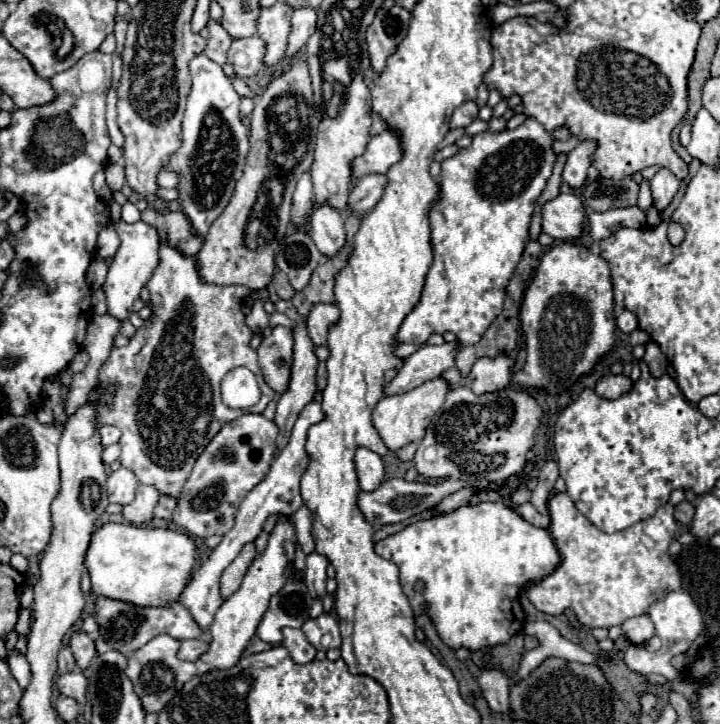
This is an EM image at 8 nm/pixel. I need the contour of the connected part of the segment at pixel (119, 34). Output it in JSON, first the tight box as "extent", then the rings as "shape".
{"extent":[113,19,128,55],"shape":[[[122,19],[116,23],[116,26],[114,29],[113,34],[117,41],[116,53],[119,55],[122,54],[123,49],[124,49],[127,28],[128,28],[128,22],[126,21],[126,19]]]}

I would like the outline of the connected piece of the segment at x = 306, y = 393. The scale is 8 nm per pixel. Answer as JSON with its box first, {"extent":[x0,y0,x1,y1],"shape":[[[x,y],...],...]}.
{"extent":[275,319,319,453],"shape":[[[301,319],[295,325],[295,347],[293,347],[293,369],[291,369],[291,383],[287,393],[283,393],[277,401],[277,413],[275,413],[275,423],[279,427],[279,439],[277,439],[277,453],[287,445],[287,439],[291,435],[291,429],[299,417],[299,413],[305,409],[305,405],[313,399],[317,391],[317,365],[319,359],[315,355],[315,343],[311,343],[311,337],[307,335],[307,319]]]}

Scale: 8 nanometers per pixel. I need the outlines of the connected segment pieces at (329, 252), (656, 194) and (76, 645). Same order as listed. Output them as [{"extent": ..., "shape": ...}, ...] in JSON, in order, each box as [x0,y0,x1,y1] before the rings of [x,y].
[{"extent":[309,207,345,257],"shape":[[[315,207],[309,219],[309,237],[325,257],[333,257],[345,245],[343,215],[331,207]]]},{"extent":[651,169,679,213],"shape":[[[659,169],[657,175],[651,179],[651,195],[653,195],[653,205],[657,207],[659,213],[665,211],[665,207],[671,203],[679,189],[679,179],[671,175],[667,169]]]},{"extent":[69,631,97,669],"shape":[[[75,631],[75,633],[71,635],[69,647],[71,647],[71,651],[73,651],[73,657],[75,657],[79,669],[87,669],[89,663],[91,663],[91,659],[97,655],[97,651],[95,651],[95,641],[93,641],[87,633],[83,633],[83,631]]]}]

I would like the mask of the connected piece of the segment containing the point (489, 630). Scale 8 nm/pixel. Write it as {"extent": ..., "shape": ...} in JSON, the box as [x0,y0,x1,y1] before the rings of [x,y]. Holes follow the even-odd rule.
{"extent":[375,503,561,651],"shape":[[[503,503],[465,505],[453,513],[411,523],[403,531],[379,541],[375,551],[399,567],[401,587],[409,597],[413,613],[427,613],[447,647],[467,647],[471,651],[479,647],[493,647],[495,643],[505,643],[511,635],[515,635],[515,631],[521,631],[525,623],[525,615],[519,603],[521,587],[551,575],[551,571],[555,571],[555,567],[561,563],[561,555],[551,539],[551,533],[527,523]],[[417,579],[425,581],[423,593],[415,593],[413,589]]]}

